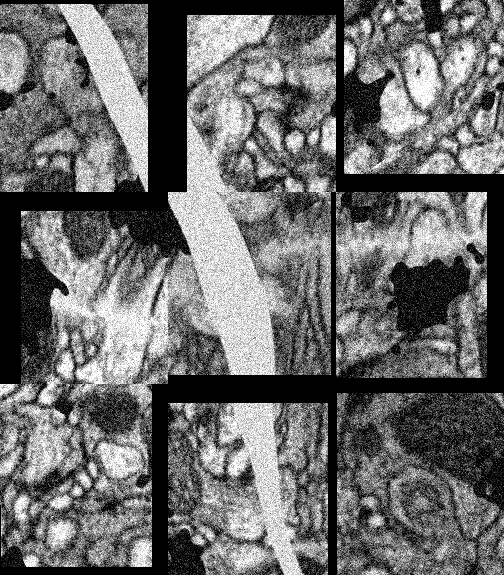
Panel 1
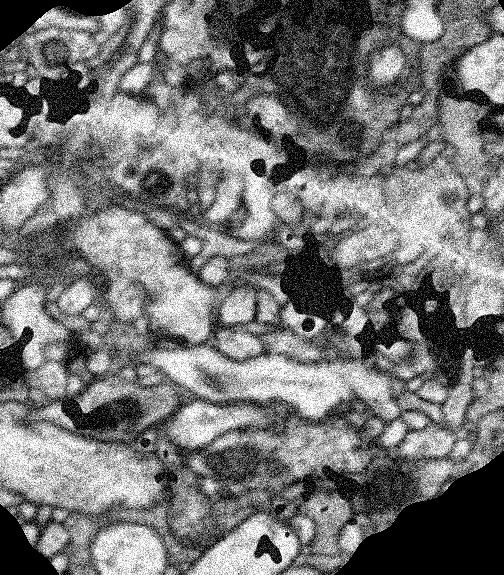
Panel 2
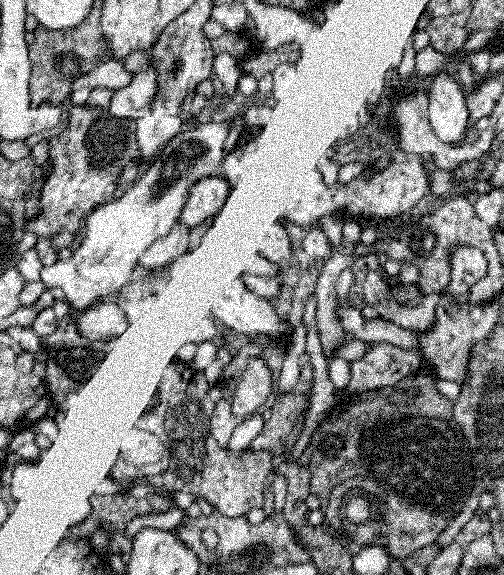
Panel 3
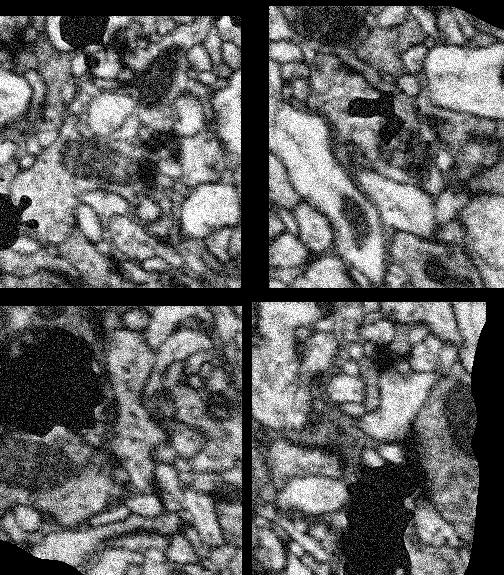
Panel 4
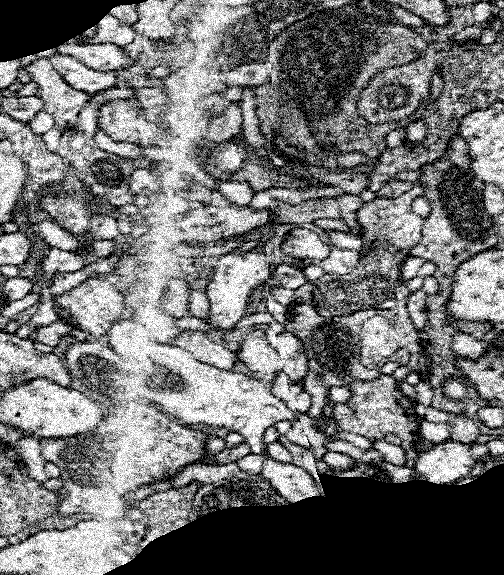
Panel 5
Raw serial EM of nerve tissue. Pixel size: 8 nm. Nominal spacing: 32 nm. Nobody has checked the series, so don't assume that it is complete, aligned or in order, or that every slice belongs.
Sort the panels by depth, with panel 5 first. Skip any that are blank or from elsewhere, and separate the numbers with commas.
5, 1, 3, 4, 2

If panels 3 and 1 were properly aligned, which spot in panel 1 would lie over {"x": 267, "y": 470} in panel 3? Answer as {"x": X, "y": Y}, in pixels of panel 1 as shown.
{"x": 295, "y": 485}

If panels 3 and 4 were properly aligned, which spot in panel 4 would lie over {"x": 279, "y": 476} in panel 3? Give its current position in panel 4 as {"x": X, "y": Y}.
{"x": 32, "y": 245}

